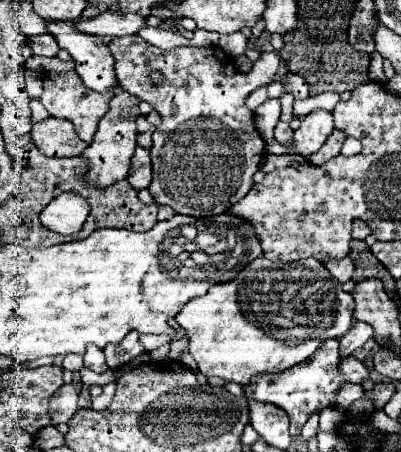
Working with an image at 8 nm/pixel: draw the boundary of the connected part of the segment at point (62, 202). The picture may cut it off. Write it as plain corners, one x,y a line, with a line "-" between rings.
62,193
48,203
48,207
40,213
40,221
46,229
56,231
60,235
72,235
82,229
86,217
90,213
90,205
76,193

